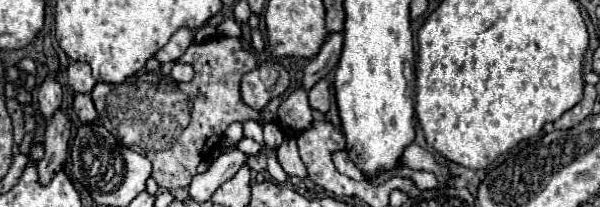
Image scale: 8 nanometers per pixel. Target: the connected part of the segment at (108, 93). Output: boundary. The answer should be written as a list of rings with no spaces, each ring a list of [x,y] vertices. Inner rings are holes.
[[[219,38],[207,44],[193,44],[179,58],[179,62],[191,64],[195,68],[195,78],[189,84],[173,82],[173,92],[155,92],[155,88],[143,88],[143,72],[137,72],[121,84],[99,82],[91,92],[101,124],[109,130],[113,118],[119,120],[117,134],[123,146],[149,158],[153,162],[151,176],[159,186],[169,190],[191,184],[199,162],[205,160],[205,156],[221,142],[223,132],[231,122],[257,120],[259,116],[241,100],[241,78],[257,68],[257,58],[253,52],[243,48],[239,38]],[[175,120],[181,122],[177,124],[177,140]]]

